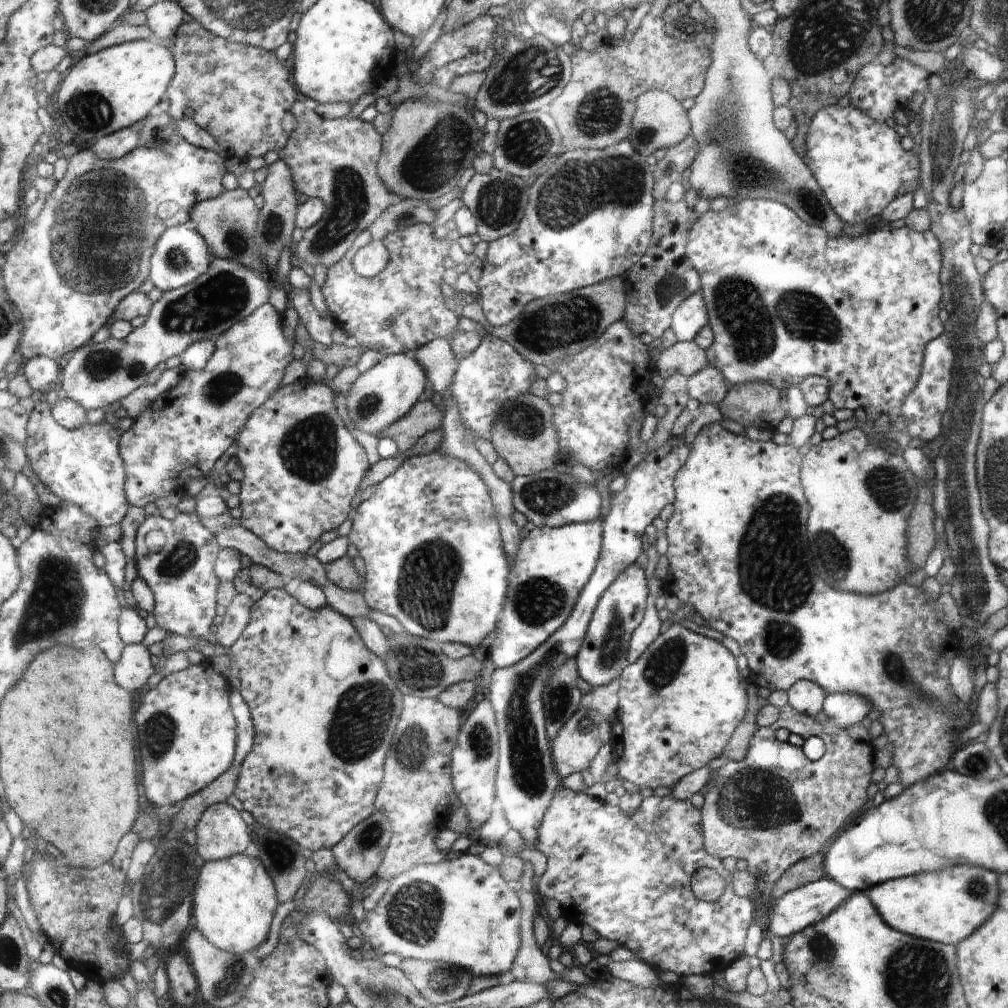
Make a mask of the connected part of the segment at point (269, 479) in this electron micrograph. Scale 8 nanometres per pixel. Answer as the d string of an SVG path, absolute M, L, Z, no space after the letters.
M307 377L280 388L272 399L261 404L242 427L237 440L238 455L242 461L243 475L240 526L253 532L266 546L281 553L306 555L320 536L348 518L350 502L360 486L370 462L364 448L348 432L346 424L336 412L335 392L324 382L314 382Z

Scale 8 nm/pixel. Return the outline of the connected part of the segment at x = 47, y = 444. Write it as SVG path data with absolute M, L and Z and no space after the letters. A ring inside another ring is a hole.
M40 400L35 406L31 421L29 422L29 441L27 453L34 470L42 482L48 486L63 501L77 504L82 510L94 517L100 526L114 526L122 524L122 520L130 512L130 499L127 493L129 472L127 471L125 457L121 453L121 438L123 432L110 422L86 422L75 429L66 428L54 414L50 402Z

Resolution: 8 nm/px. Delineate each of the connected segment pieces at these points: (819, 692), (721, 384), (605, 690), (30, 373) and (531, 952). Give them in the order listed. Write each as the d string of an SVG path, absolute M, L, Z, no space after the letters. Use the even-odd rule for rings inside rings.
M806 679L799 680L789 688L789 704L799 713L816 716L820 710L824 709L824 700L827 693L819 684Z
M712 365L689 377L687 382L687 391L691 398L702 404L710 402L717 405L726 396L729 388L730 384L727 384L724 375Z
M621 674L606 687L593 688L588 694L581 696L579 707L598 711L605 719L614 720L620 710L618 698L620 683Z
M39 356L26 364L26 376L30 384L33 384L35 392L40 391L43 395L60 385L60 374L63 369L55 358Z
M526 861L525 864L524 873L518 879L522 885L519 890L521 904L525 905L520 920L520 948L510 971L516 981L530 981L545 985L549 980L561 979L552 972L548 964L548 956L542 954L534 939L533 914L537 906L537 900L533 894L535 870L531 862Z

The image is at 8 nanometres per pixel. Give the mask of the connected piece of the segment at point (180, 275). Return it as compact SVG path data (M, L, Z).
M174 226L158 242L158 252L152 260L152 280L162 290L176 290L196 282L213 266L214 256L206 237L195 226Z

